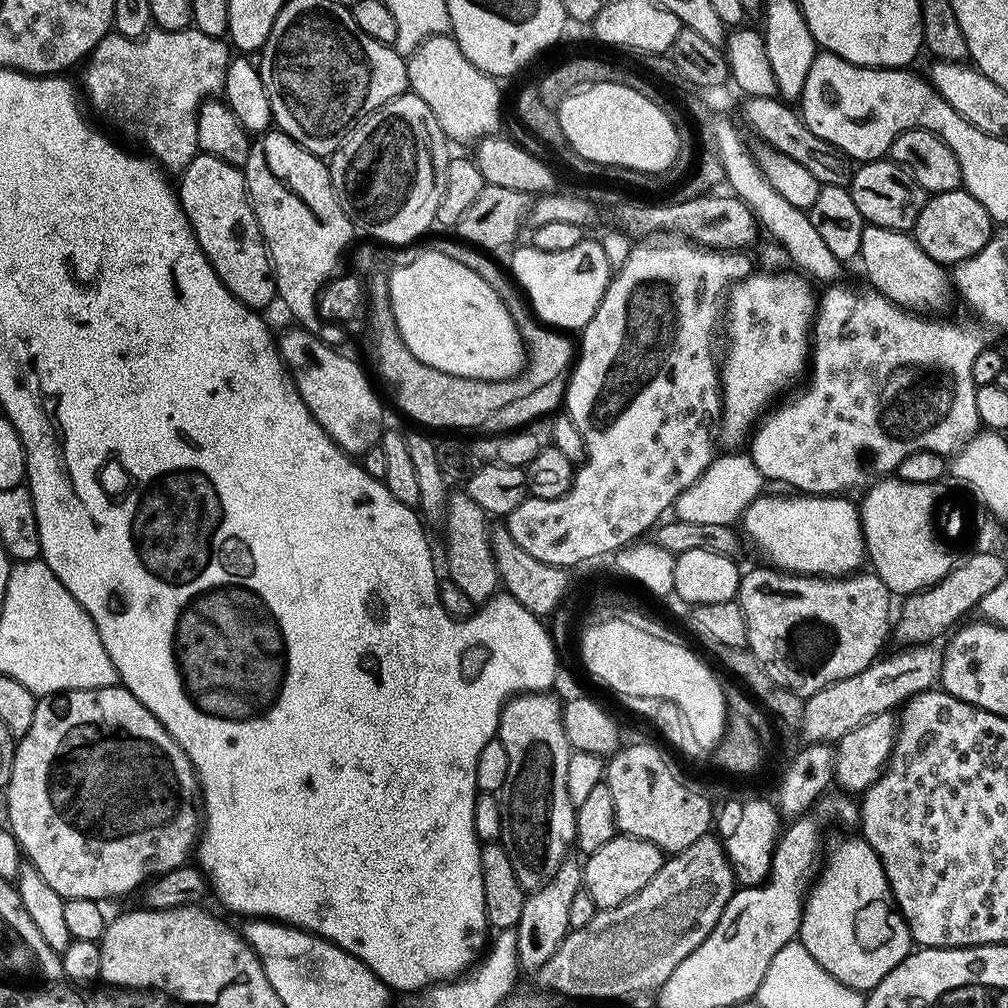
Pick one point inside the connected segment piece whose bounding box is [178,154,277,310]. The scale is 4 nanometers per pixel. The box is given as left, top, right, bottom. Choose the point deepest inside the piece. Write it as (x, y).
(213, 193)

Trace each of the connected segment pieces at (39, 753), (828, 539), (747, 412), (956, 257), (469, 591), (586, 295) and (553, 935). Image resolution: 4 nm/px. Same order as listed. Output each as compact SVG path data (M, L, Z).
M123 686L110 688L75 688L73 692L58 692L39 697L34 710L34 722L30 722L30 730L19 737L15 745L13 770L9 776L6 787L8 794L8 823L7 827L19 844L21 853L26 857L27 863L36 868L38 874L45 879L66 900L95 900L105 902L115 896L128 896L135 893L150 880L165 872L174 871L189 859L194 845L198 840L198 829L202 824L202 812L198 805L202 800L200 781L196 778L196 769L192 767L190 758L174 742L172 735L164 729L162 722L130 694L130 690Z
M761 494L744 511L743 535L752 539L761 561L797 576L839 578L857 571L866 556L859 507L840 494L788 495Z
M760 270L753 271L751 276L744 280L739 280L736 284L732 285L728 298L726 301L726 332L728 328L728 353L723 353L722 363L720 365L720 394L722 397L722 407L720 409L720 419L718 421L718 440L721 445L724 444L725 449L736 450L741 446L739 444L747 445L750 437L758 423L758 421L773 407L775 398L779 392L784 392L800 375L805 375L806 369L810 364L810 333L814 328L814 317L818 307L818 292L815 292L810 285L809 281L803 275L795 274L796 276L779 276L779 271L764 270L768 272L760 272Z
M963 187L956 188L952 192L937 192L929 195L928 200L922 206L922 214L918 214L918 222L914 229L915 240L934 260L943 266L955 266L961 264L966 258L978 254L982 246L992 237L994 222L978 202Z
M452 490L448 493L442 524L448 527L447 579L453 580L461 588L462 594L466 594L466 598L470 598L473 605L479 606L488 597L496 595L501 583L495 556L491 552L489 517L482 510L482 506L478 506L478 502L468 496L467 491Z
M586 238L571 250L561 250L558 254L531 246L519 248L512 256L510 275L526 297L537 320L557 330L583 330L590 318L594 318L594 310L598 310L614 275L601 241Z
M566 858L552 874L552 880L534 893L530 892L523 902L522 914L515 929L518 936L517 950L522 950L518 957L519 967L538 970L558 951L561 942L570 930L568 910L575 894L581 891L583 869L581 863L572 858Z

